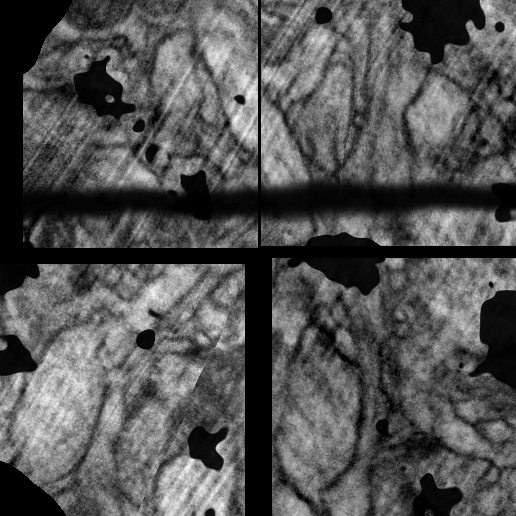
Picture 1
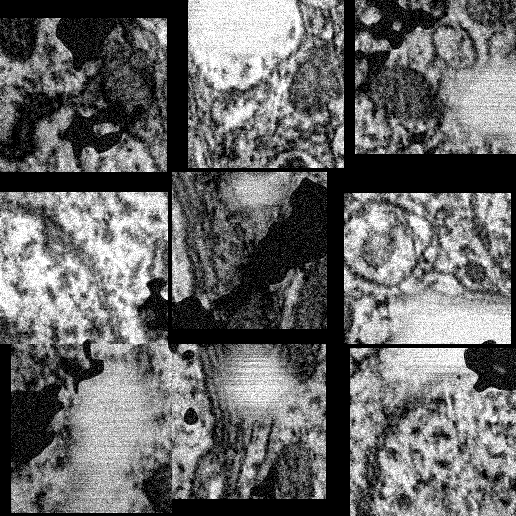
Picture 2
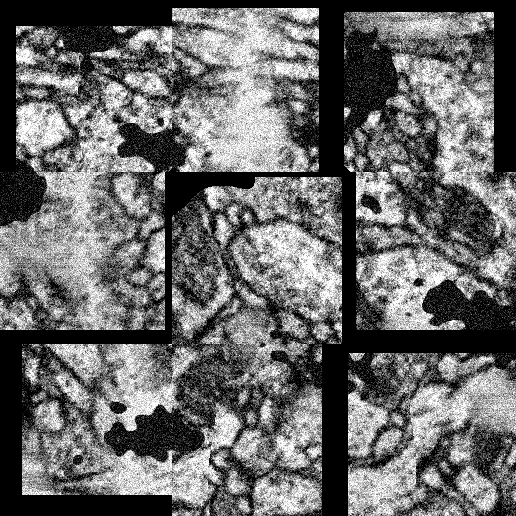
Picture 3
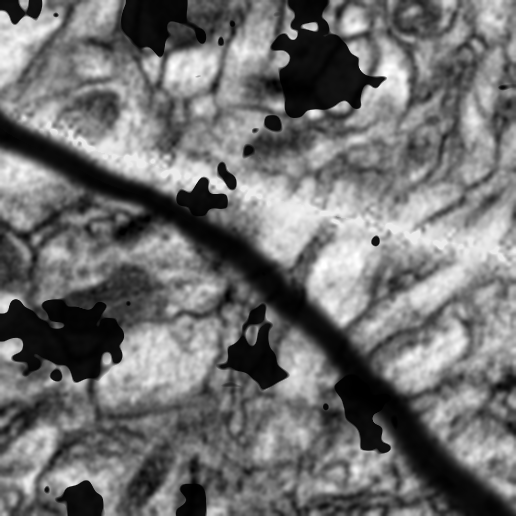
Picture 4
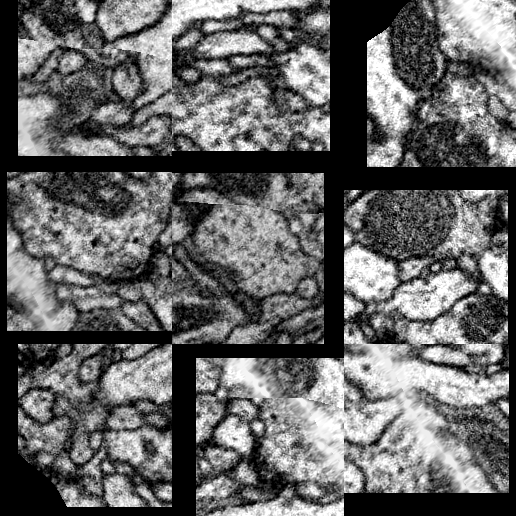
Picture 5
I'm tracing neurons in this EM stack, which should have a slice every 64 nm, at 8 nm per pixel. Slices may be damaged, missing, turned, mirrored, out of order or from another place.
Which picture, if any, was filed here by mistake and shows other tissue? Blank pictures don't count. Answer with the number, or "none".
2

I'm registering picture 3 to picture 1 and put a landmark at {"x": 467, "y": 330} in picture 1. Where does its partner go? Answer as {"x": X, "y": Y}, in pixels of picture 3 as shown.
{"x": 458, "y": 132}

